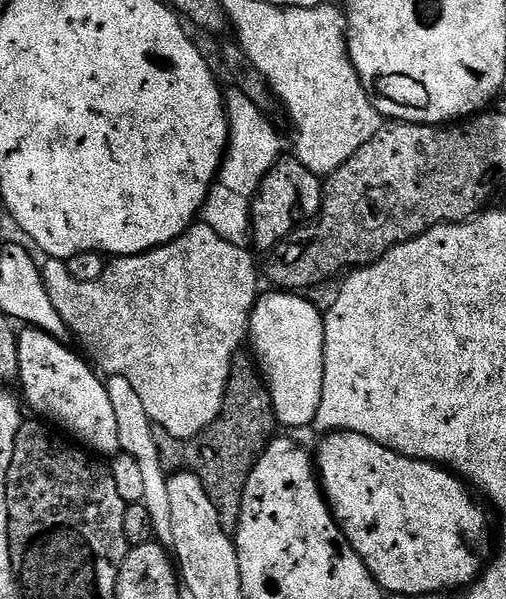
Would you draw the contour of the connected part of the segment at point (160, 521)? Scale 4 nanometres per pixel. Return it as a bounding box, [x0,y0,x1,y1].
[105,375,173,546]

